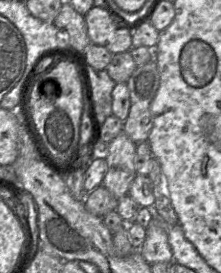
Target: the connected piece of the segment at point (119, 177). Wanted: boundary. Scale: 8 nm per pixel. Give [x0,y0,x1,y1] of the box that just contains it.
[101,131,137,199]

